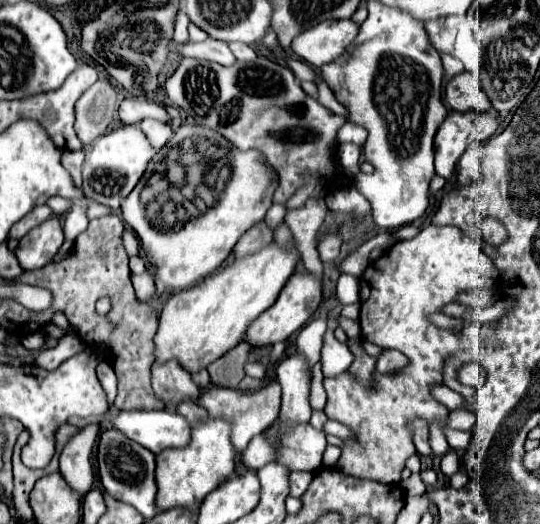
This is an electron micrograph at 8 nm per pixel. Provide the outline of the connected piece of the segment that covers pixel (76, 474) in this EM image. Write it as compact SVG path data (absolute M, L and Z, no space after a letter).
M98 425L80 427L64 445L60 453L60 473L72 489L78 493L88 493L94 481L94 471L90 463L90 453L98 435Z

